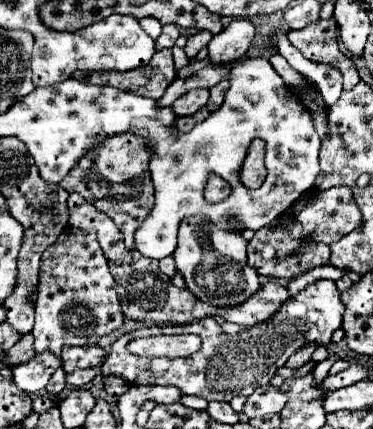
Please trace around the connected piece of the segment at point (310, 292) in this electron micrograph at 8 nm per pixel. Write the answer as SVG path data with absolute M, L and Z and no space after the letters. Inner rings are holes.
M317 281L299 291L299 295L293 295L291 301L287 301L287 305L283 305L283 309L271 317L271 321L243 329L239 335L225 335L213 317L205 317L189 325L161 325L129 331L111 345L109 355L101 365L101 373L103 377L123 377L127 383L135 385L175 385L185 395L197 395L207 401L231 401L235 395L251 395L257 387L267 385L275 375L275 369L285 365L287 357L301 345L309 341L327 345L333 331L341 327L343 311L345 305L335 281ZM177 333L197 333L203 341L199 353L185 359L141 359L127 353L127 341L135 337Z

